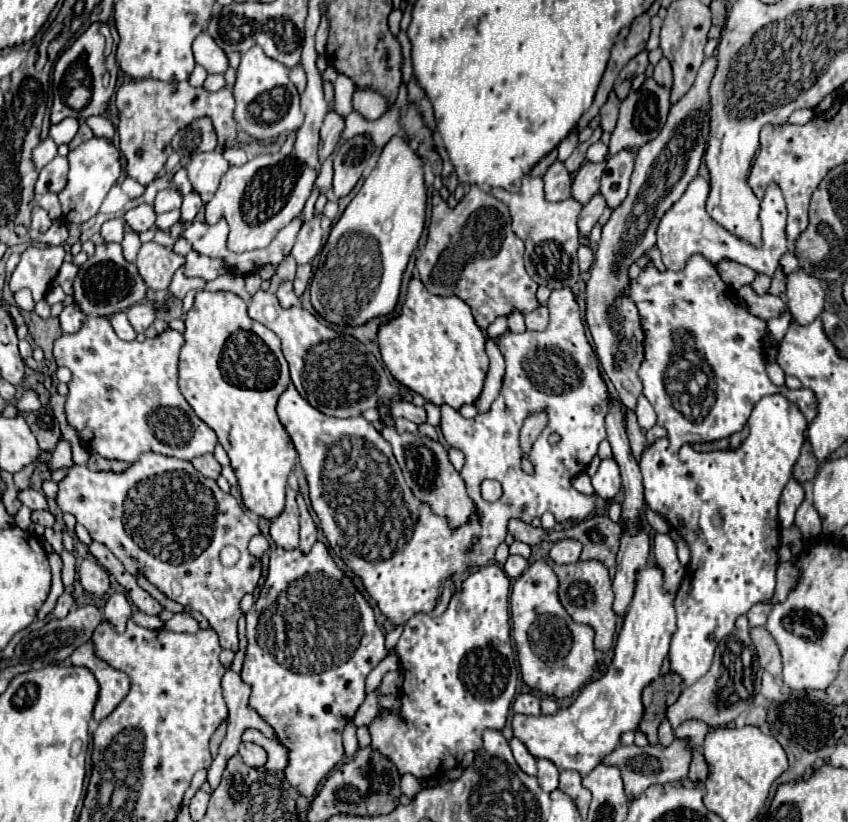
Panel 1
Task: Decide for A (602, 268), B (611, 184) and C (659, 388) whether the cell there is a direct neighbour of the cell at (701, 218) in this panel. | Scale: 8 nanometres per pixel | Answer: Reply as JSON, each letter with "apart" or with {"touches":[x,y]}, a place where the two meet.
{"A":{"touches":[670,207]},"B":"apart","C":{"touches":[689,259]}}

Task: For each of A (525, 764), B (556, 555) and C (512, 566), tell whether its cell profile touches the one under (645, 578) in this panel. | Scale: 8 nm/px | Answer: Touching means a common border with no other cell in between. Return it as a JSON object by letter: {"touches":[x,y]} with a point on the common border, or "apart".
{"A":{"touches":[525,747]},"B":"apart","C":"apart"}

